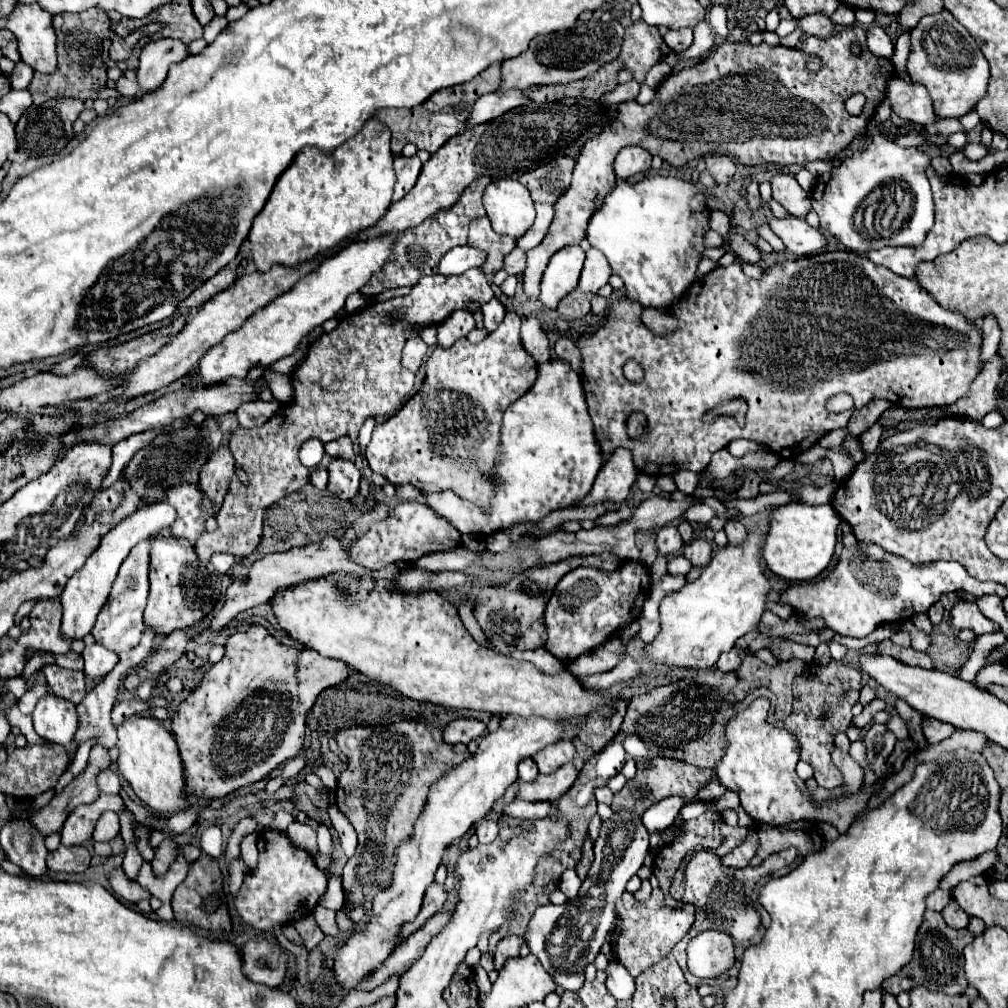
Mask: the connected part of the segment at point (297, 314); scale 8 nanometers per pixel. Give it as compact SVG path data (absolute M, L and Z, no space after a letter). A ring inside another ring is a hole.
M400 234L380 236L368 242L354 242L342 248L338 254L326 258L326 262L306 274L288 292L274 298L262 310L256 310L252 318L244 322L244 326L234 330L234 334L228 334L218 346L212 346L200 360L200 382L204 386L212 386L226 382L228 378L246 378L250 368L266 368L276 360L290 356L308 332L336 316L336 312L344 306L348 294L358 292L370 280L372 272L382 270L382 262L390 258L392 244L398 236Z

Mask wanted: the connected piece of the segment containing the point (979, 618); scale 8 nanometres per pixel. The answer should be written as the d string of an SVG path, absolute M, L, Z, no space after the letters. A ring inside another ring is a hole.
M958 602L958 604L954 604L954 608L950 610L950 624L956 626L958 630L972 628L976 632L976 636L1000 630L1000 626L996 622L988 620L978 610L978 606L974 602Z

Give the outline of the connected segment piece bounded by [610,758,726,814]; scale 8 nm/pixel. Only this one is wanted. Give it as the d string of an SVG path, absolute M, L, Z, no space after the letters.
M652 758L646 762L638 762L636 776L626 782L626 786L614 794L614 800L610 808L614 812L618 810L630 810L634 814L644 814L652 804L668 798L668 796L686 796L690 802L712 802L718 800L726 792L724 786L718 784L718 778L714 770L704 770L694 764L686 764L682 760L674 758Z

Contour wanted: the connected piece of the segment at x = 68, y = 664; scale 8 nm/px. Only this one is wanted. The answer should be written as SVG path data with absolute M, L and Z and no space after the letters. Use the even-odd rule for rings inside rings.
M68 652L60 658L56 658L56 662L62 666L62 668L70 668L70 670L82 670L82 658L74 652Z

